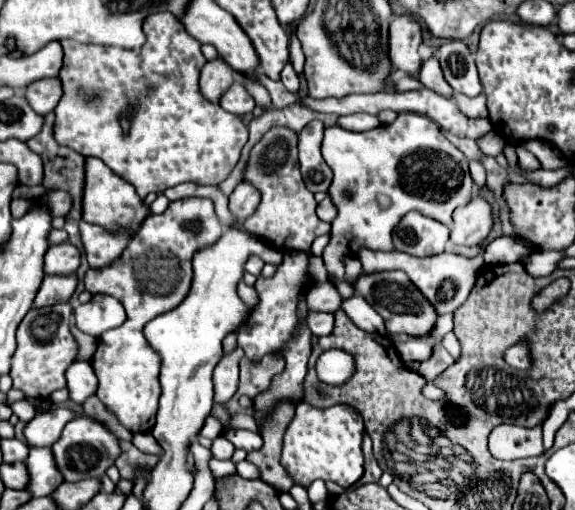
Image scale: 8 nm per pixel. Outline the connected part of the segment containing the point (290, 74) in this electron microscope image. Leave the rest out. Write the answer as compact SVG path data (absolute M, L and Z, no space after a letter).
M291 61L283 67L283 71L281 71L281 81L283 81L283 85L285 85L289 91L299 91L299 75L295 73Z

